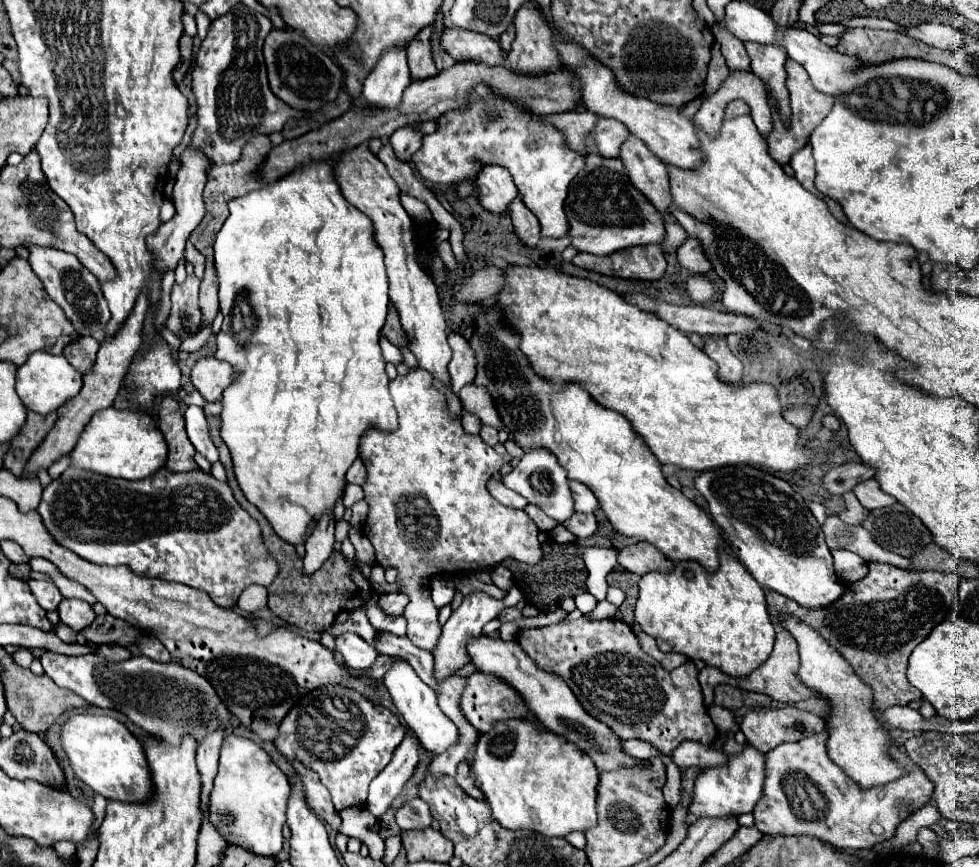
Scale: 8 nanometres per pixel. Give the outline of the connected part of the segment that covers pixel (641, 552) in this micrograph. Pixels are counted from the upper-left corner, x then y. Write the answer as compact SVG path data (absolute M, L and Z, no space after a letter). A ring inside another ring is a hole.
M638 541L634 545L622 547L618 551L618 563L626 571L636 575L644 575L648 571L670 571L674 567L674 563L668 561L668 557L662 555L648 541Z

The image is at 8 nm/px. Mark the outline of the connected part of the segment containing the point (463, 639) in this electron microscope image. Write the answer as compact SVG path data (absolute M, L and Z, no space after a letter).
M513 586L510 591L507 592L506 596L502 600L494 599L492 595L488 595L486 591L472 591L470 595L466 595L460 603L460 607L456 611L452 611L450 619L446 621L446 625L442 627L442 637L440 637L440 643L436 645L434 649L434 673L436 673L436 679L446 679L450 677L458 667L462 667L464 663L470 661L468 653L466 653L466 643L470 637L474 635L480 635L482 633L482 627L496 619L504 609L508 607L514 607L524 598L522 591L517 586Z

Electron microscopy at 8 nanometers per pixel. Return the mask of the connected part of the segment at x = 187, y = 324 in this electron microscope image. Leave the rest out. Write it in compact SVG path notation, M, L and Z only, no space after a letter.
M188 275L182 285L172 287L172 309L166 327L178 335L196 335L202 327L202 311L198 305L200 279L196 275Z

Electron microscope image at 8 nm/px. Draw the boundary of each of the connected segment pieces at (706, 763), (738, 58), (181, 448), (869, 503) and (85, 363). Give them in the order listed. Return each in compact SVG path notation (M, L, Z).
M684 741L670 753L670 759L682 771L686 771L688 767L714 767L714 765L720 765L720 763L724 763L724 753L714 751L714 749L710 749L702 743L696 743L696 741Z
M712 25L712 33L714 33L716 43L720 43L720 47L722 47L722 55L726 57L728 67L750 71L750 57L746 55L744 43L740 39L736 39L724 25L720 25L720 27Z
M166 397L158 409L158 427L168 445L166 469L172 473L188 473L188 471L198 469L198 465L194 463L196 451L194 451L190 439L186 437L182 411L180 411L178 403L170 397Z
M868 479L868 481L862 481L858 483L854 489L854 495L858 497L858 501L866 507L866 509L878 509L878 507L886 507L886 505L892 505L896 503L894 497L890 497L888 493L880 491L880 485L876 479Z
M80 337L80 341L72 343L64 355L84 375L94 365L98 349L100 349L100 343L96 339L92 339L92 337Z

